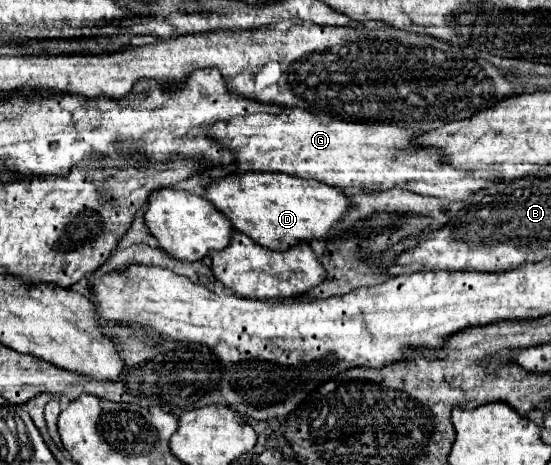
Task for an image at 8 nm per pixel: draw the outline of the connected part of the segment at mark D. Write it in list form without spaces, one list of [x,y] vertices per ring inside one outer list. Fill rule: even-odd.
[[[232,172],[222,180],[212,182],[206,188],[206,198],[222,212],[230,218],[232,226],[238,232],[244,232],[246,236],[250,236],[252,240],[256,240],[258,244],[262,244],[264,248],[270,250],[286,250],[292,248],[300,242],[310,242],[310,240],[326,240],[330,230],[344,218],[344,214],[348,212],[348,208],[352,206],[352,200],[334,186],[328,186],[324,182],[316,182],[316,180],[304,180],[304,178],[296,178],[284,172]]]

